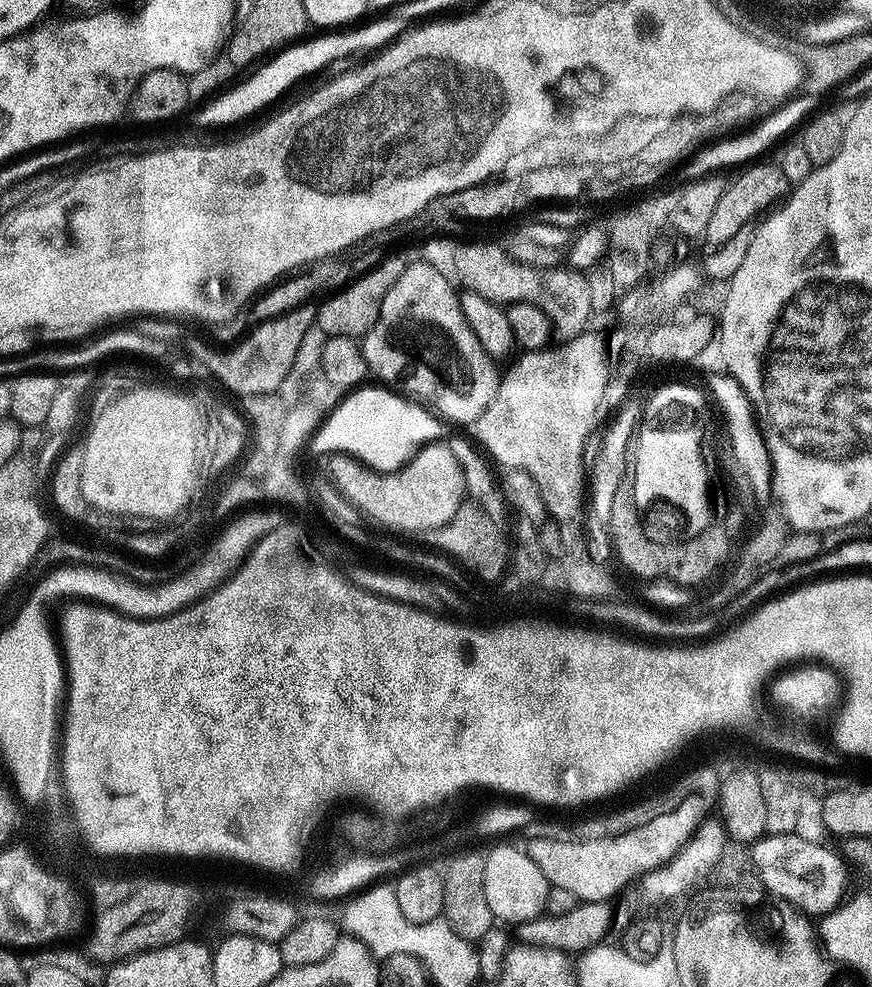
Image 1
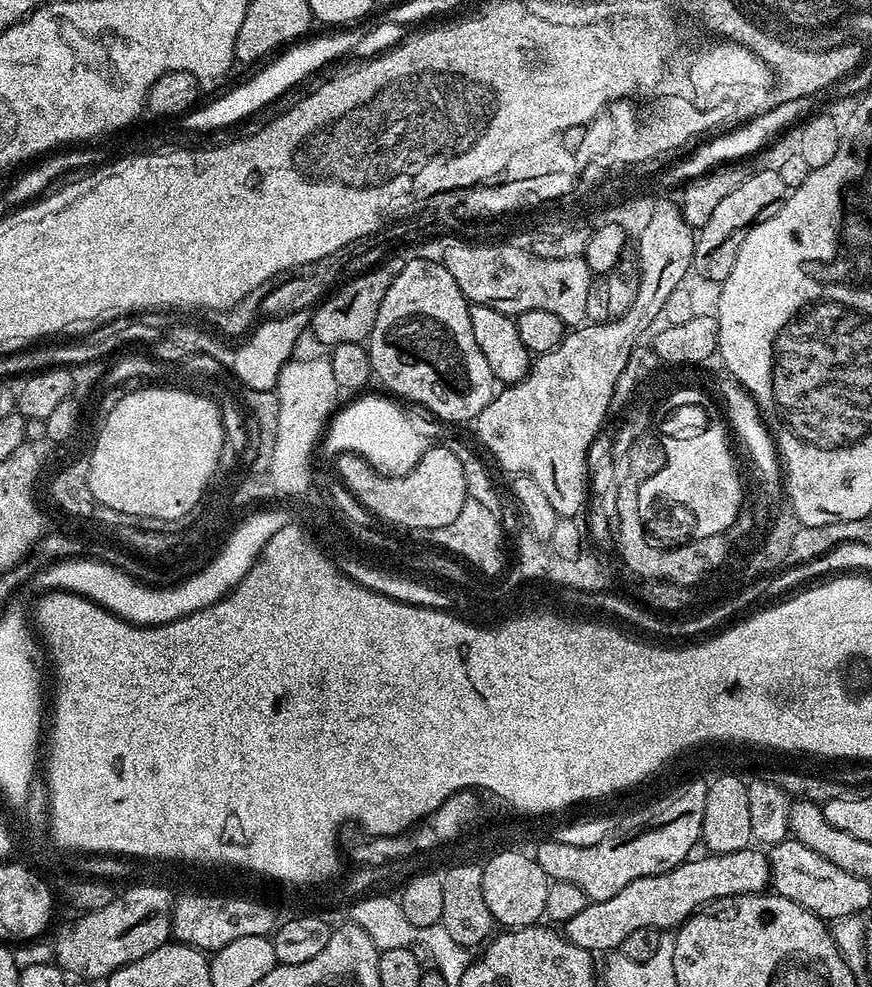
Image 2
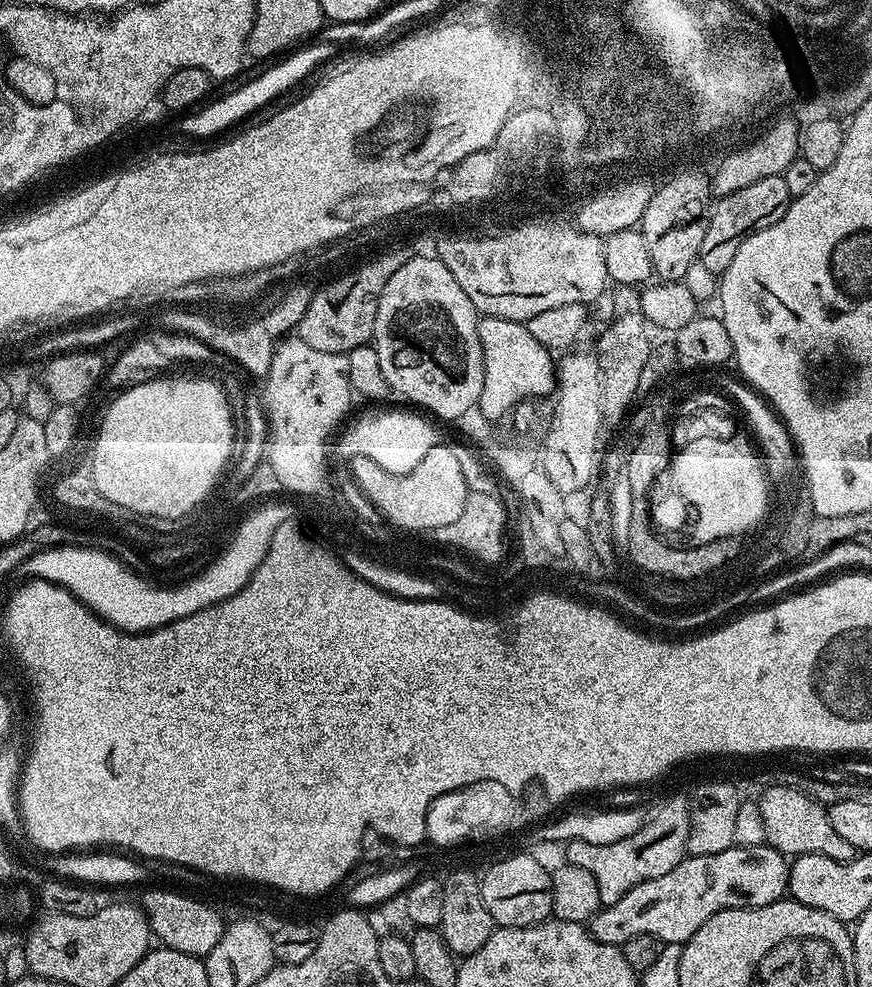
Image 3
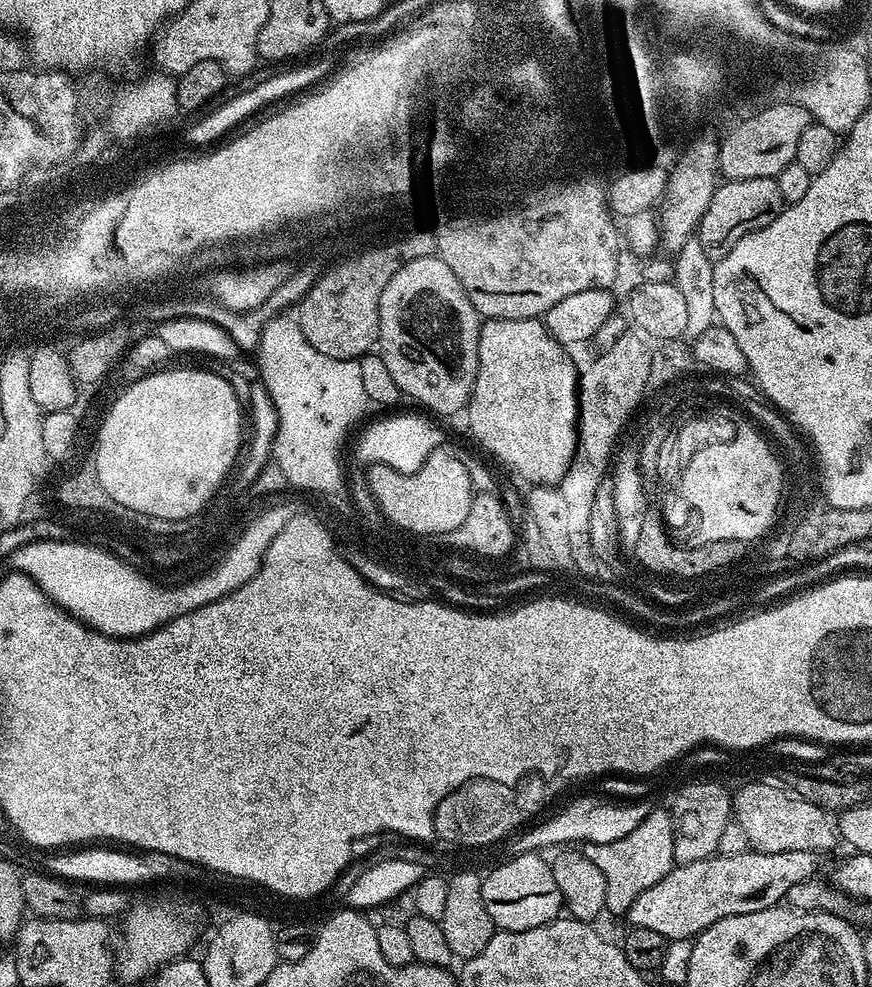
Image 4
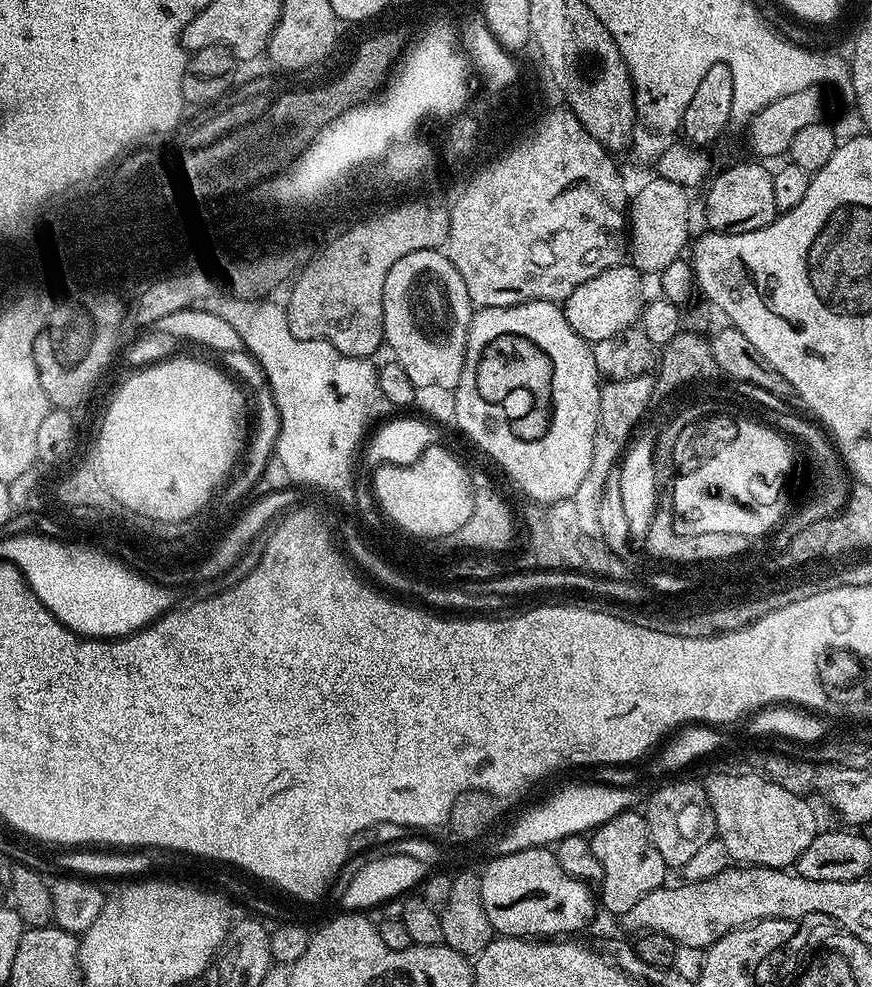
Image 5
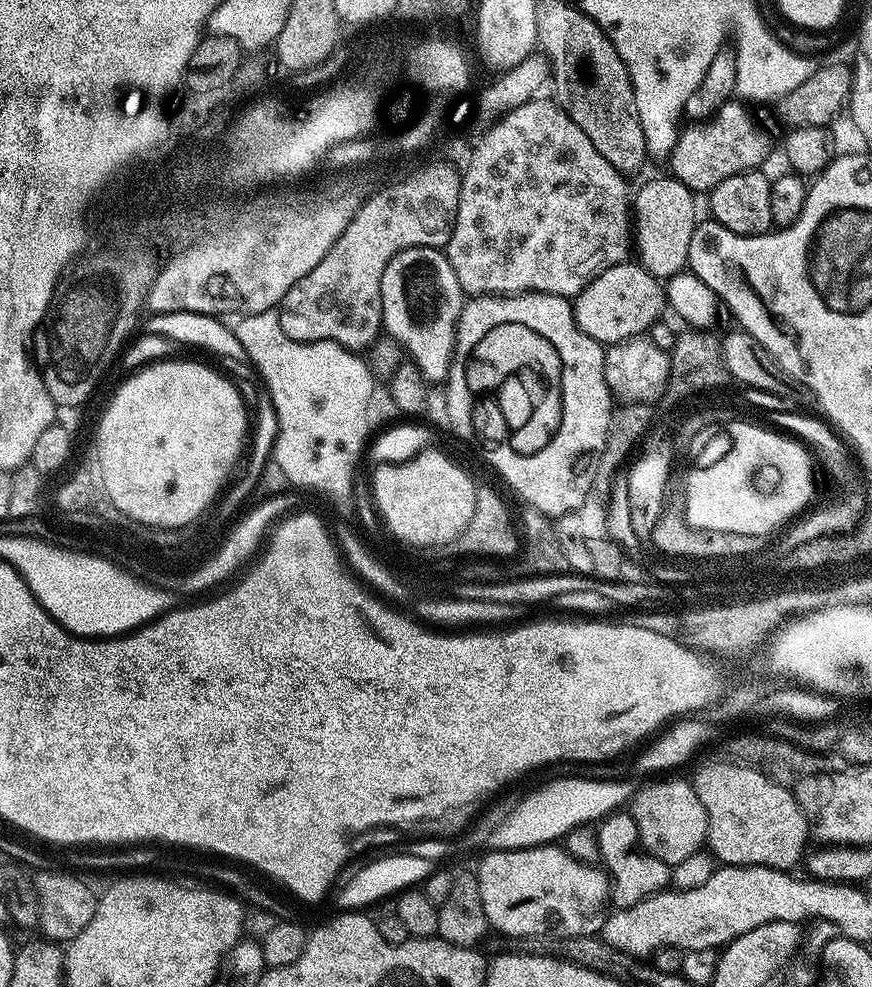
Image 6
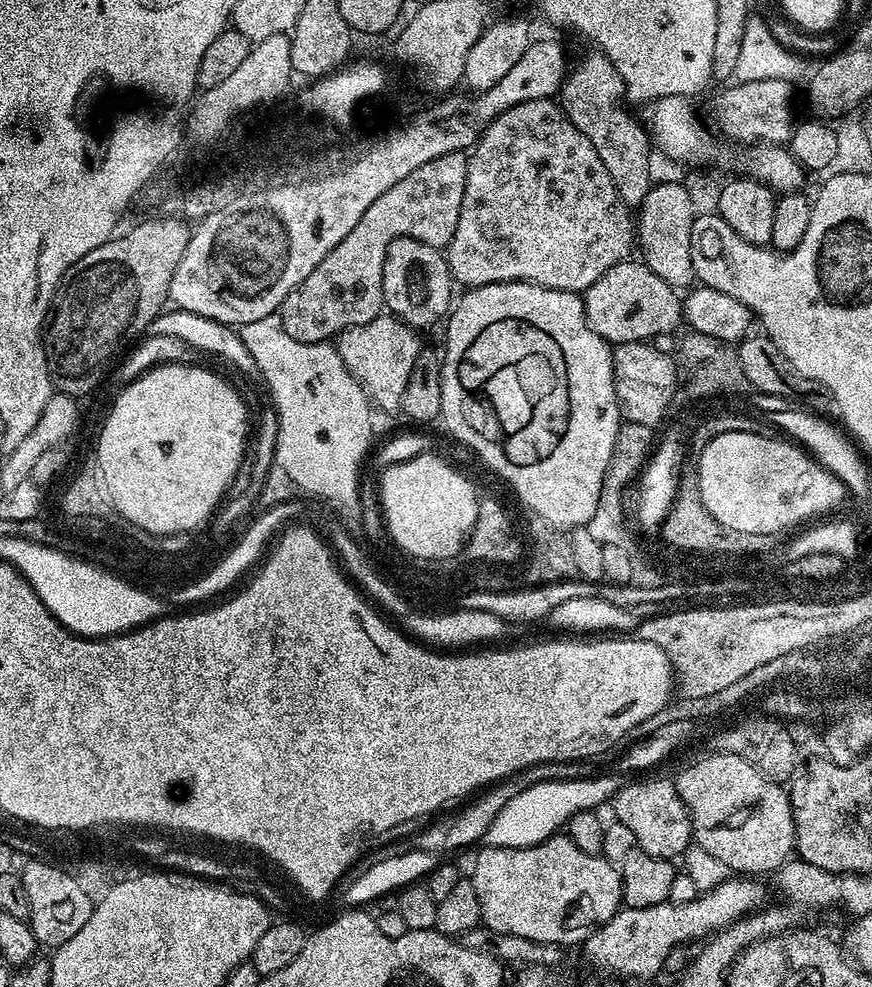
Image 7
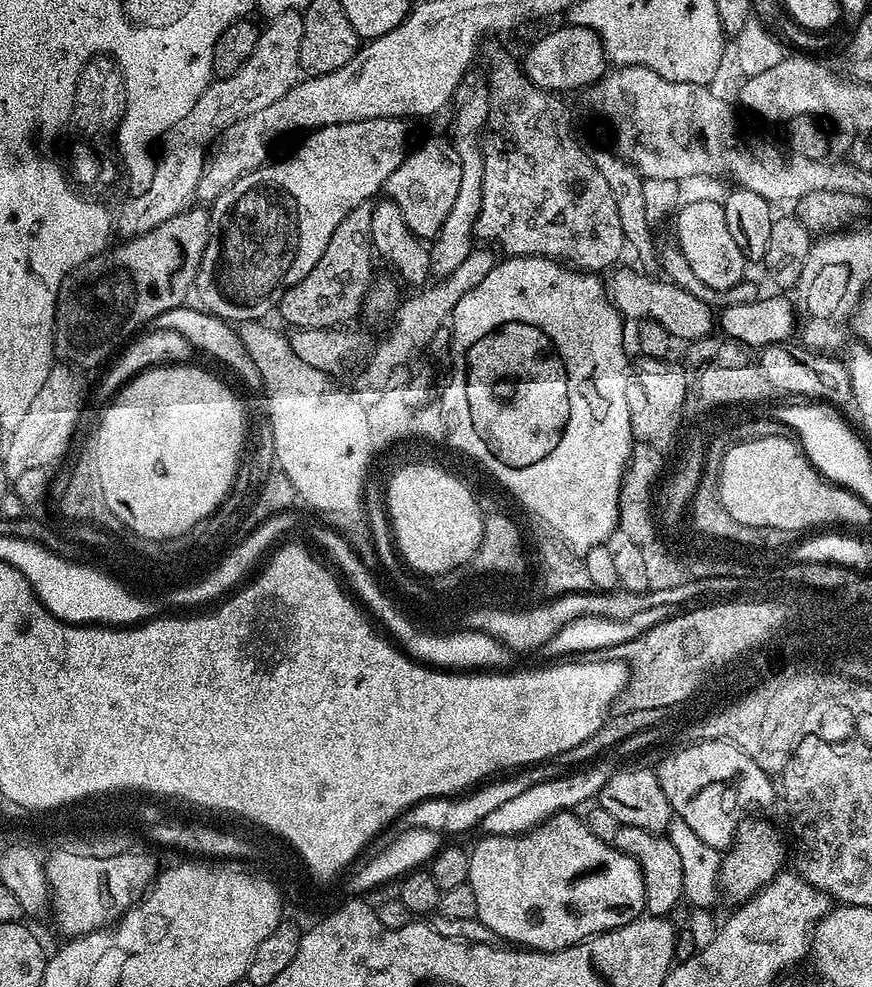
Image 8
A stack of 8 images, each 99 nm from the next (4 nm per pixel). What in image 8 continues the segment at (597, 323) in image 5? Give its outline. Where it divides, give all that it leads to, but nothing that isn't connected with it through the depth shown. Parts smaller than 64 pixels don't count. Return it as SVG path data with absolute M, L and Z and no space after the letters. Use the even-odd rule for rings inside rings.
M620 266L611 273L612 281L607 281L606 287L608 290L608 296L612 300L612 305L618 309L621 317L625 321L635 322L652 321L657 323L658 326L662 326L671 336L673 341L679 342L691 342L693 340L700 340L704 336L713 335L714 332L714 308L713 305L706 302L699 301L698 298L694 298L694 295L687 293L686 290L678 287L676 284L669 282L664 278L653 278L651 275L645 275L640 270L634 270Z

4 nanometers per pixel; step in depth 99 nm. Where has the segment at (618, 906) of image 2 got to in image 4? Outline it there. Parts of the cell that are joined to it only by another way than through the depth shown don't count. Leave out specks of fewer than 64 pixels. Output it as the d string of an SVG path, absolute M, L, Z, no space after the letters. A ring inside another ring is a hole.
M747 850L733 856L713 854L689 864L677 863L662 882L642 890L626 914L627 923L642 930L658 930L668 941L692 940L714 922L738 914L777 907L798 882L811 880L820 868L821 853L786 850L778 854Z

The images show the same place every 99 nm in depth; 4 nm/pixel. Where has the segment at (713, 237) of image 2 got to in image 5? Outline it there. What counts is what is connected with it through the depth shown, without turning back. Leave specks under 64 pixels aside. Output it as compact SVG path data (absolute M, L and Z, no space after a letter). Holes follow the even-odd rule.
M736 164L733 168L728 168L712 185L707 185L708 193L704 196L704 220L707 227L714 232L725 234L742 234L743 232L753 232L759 228L765 228L772 223L778 215L774 202L774 182L773 173L764 169L760 164Z

